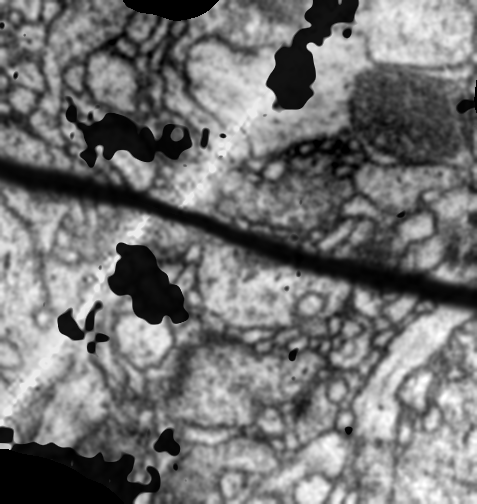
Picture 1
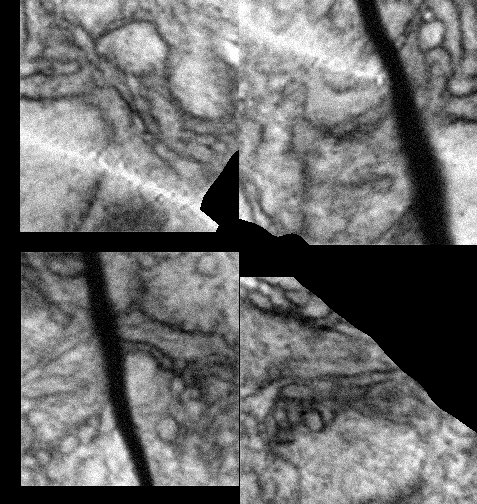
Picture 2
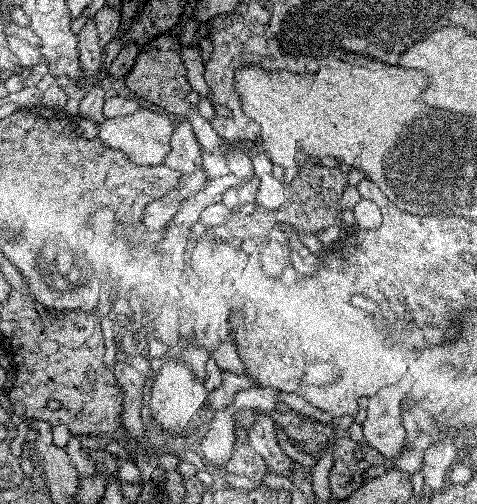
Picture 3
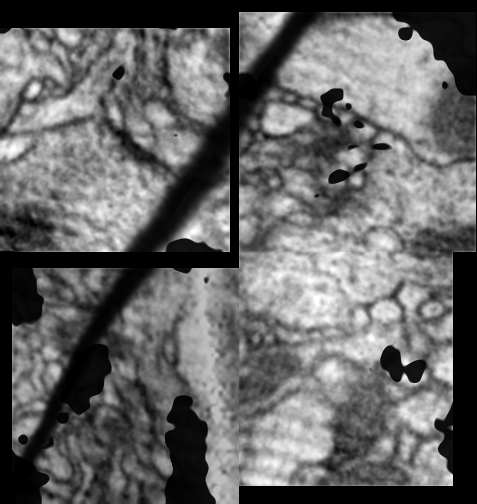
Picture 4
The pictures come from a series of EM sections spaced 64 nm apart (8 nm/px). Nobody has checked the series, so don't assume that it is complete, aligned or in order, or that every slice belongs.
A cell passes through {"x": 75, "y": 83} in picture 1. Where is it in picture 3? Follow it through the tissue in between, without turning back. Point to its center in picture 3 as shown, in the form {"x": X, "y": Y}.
{"x": 121, "y": 66}

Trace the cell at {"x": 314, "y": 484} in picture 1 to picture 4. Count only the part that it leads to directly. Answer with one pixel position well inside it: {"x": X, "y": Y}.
{"x": 309, "y": 477}

